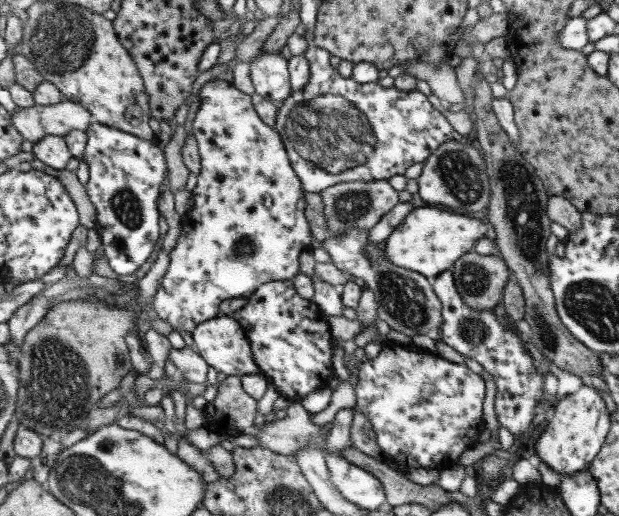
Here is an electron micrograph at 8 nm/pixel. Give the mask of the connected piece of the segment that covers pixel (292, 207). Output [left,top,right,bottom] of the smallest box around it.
[153,78,314,335]

